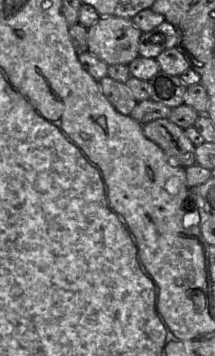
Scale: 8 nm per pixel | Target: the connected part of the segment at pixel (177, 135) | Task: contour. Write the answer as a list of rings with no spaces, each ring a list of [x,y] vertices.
[[[168,118],[150,121],[142,128],[143,134],[157,144],[174,165],[187,168],[196,163],[196,147],[185,135],[184,129]]]

